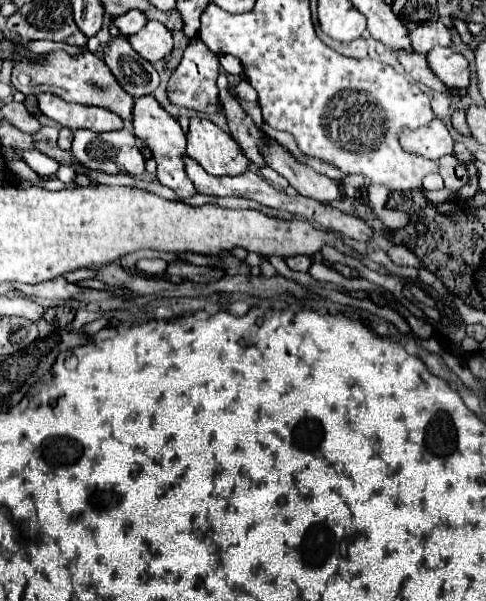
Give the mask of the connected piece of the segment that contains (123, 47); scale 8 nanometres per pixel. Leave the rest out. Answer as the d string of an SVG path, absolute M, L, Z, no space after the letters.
M122 35L114 37L106 45L104 63L114 73L122 89L130 93L134 99L152 95L160 85L158 71L152 67L152 63L136 55L136 51L132 51L130 43Z

